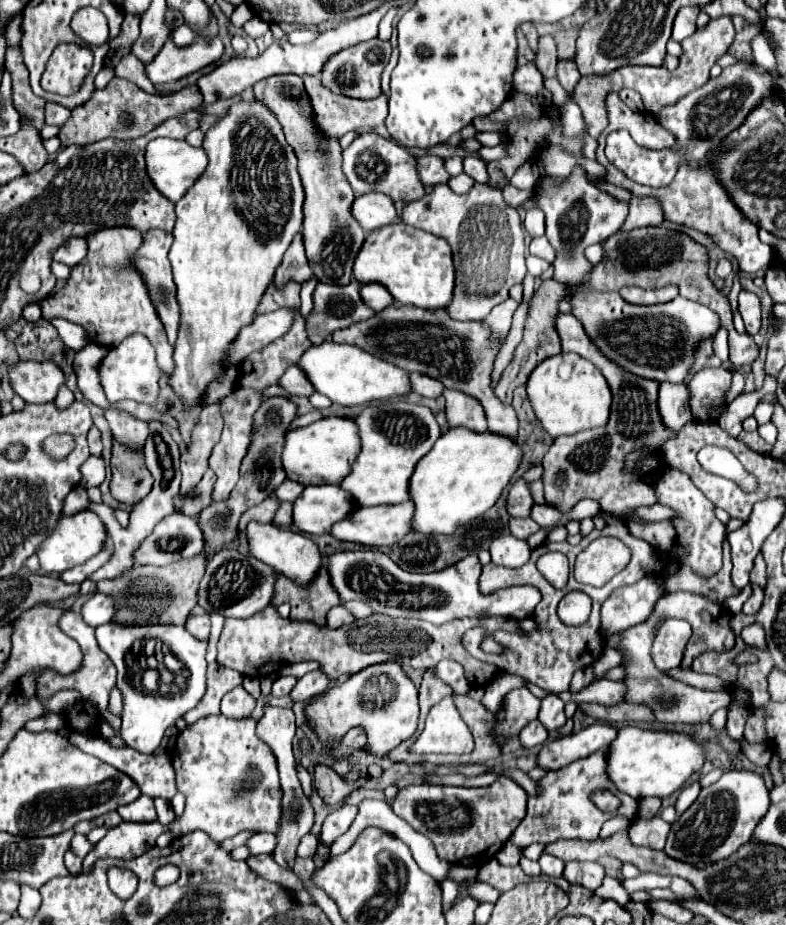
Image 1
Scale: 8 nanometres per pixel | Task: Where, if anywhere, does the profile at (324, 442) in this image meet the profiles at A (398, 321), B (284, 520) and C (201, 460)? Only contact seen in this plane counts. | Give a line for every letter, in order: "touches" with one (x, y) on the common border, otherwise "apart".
A: apart
B: apart
C: apart

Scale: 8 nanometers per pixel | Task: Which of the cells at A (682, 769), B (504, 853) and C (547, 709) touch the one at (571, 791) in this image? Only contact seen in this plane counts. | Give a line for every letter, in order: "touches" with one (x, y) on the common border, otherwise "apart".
A: touches (606, 773)
B: touches (514, 844)
C: apart

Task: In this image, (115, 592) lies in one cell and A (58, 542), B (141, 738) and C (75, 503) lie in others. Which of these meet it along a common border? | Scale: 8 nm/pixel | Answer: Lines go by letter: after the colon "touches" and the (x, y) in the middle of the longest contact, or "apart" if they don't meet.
A: apart
B: touches (146, 625)
C: apart

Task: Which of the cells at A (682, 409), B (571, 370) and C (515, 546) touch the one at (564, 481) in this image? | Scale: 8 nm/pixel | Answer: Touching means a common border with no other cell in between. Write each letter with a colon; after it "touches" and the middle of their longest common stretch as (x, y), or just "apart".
A: touches (659, 414)
B: touches (608, 386)
C: apart

